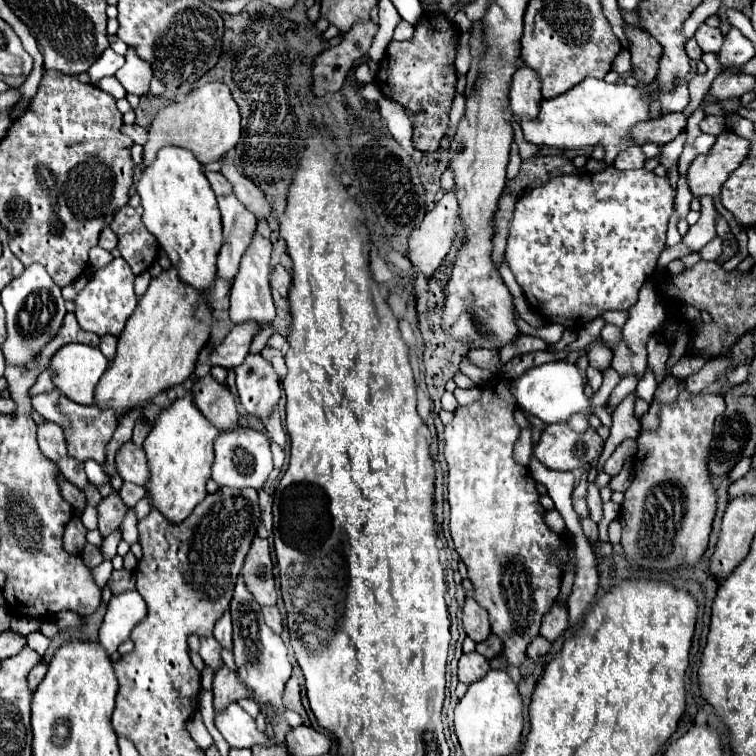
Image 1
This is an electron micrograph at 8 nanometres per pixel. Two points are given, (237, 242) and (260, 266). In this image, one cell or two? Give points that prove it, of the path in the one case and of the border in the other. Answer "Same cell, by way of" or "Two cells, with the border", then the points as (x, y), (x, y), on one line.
Two cells, with the border (232, 281), (238, 274), (240, 261), (246, 249), (250, 246), (256, 232)

